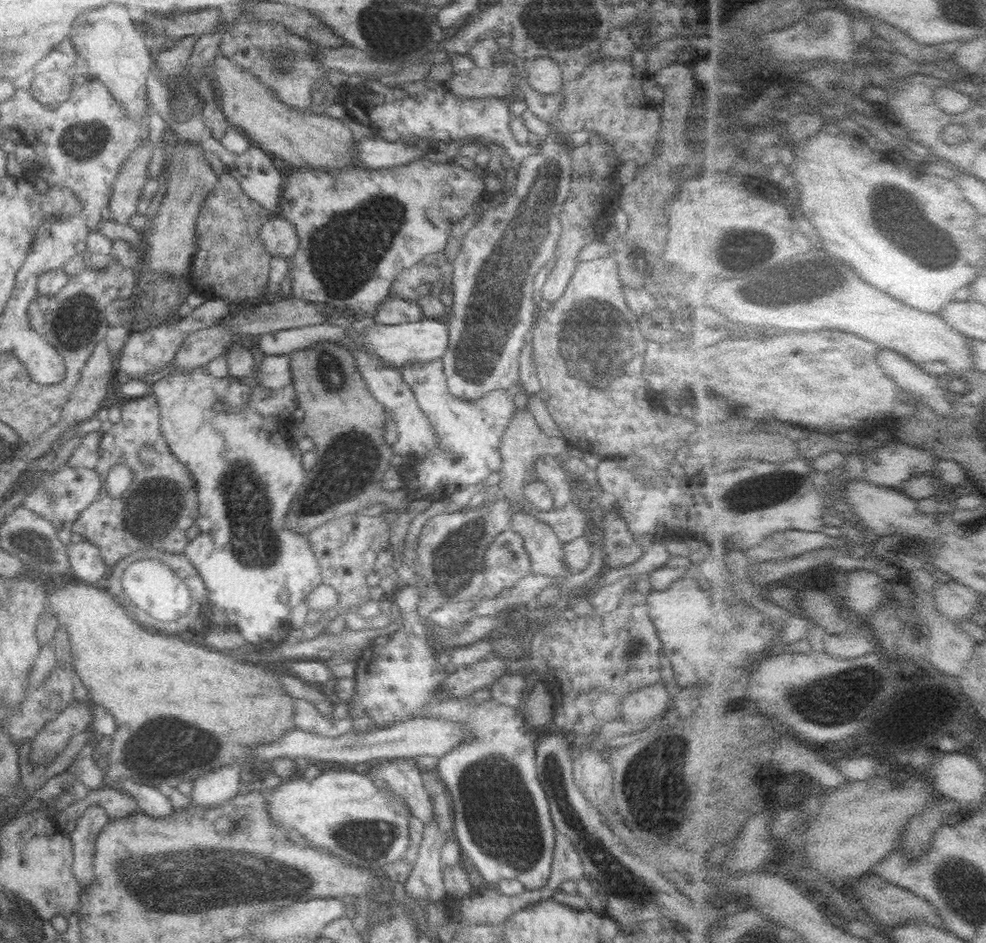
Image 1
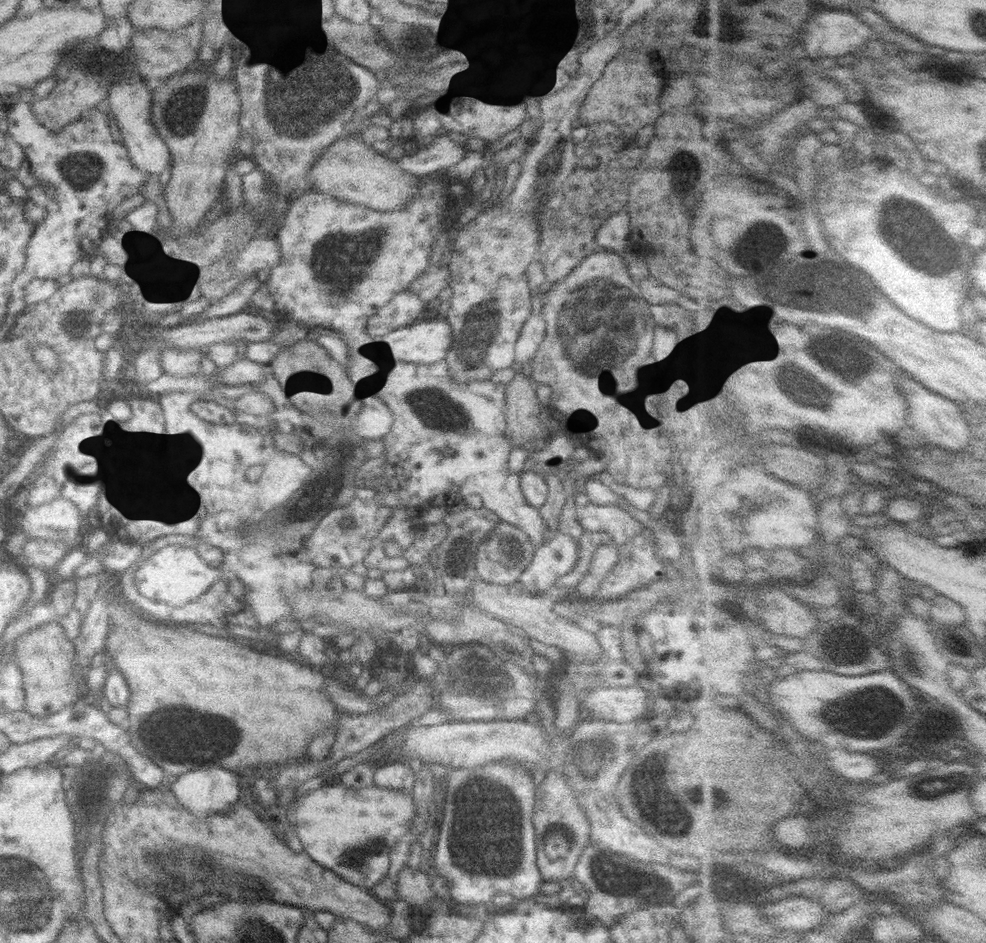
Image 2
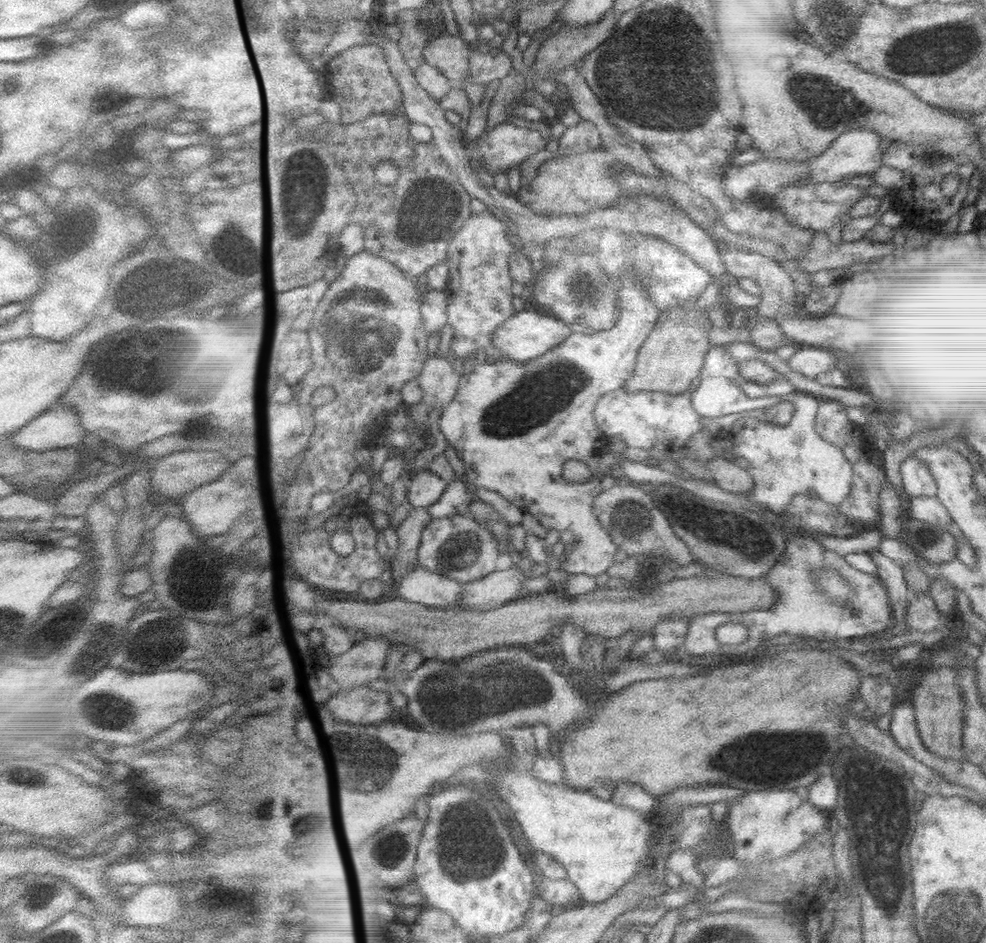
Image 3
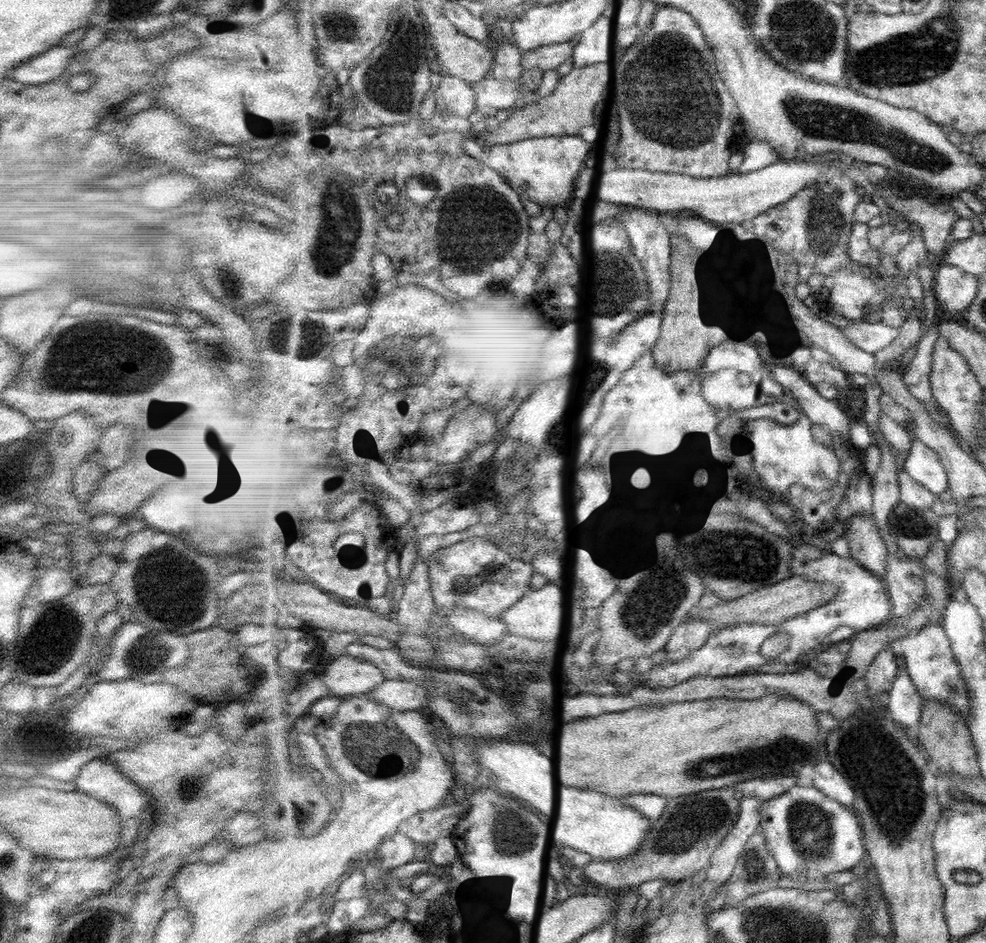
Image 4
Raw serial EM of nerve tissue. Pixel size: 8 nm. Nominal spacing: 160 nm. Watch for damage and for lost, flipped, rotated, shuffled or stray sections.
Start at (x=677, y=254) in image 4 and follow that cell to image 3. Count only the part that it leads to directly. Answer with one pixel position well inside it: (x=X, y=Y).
(x=673, y=356)

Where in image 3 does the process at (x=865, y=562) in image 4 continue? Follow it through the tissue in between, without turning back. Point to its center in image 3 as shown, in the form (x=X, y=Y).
(x=900, y=594)

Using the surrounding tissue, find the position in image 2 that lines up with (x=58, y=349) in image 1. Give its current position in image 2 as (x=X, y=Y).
(x=60, y=346)

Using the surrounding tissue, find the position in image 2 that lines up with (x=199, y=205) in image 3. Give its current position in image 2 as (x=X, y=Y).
(x=799, y=215)

